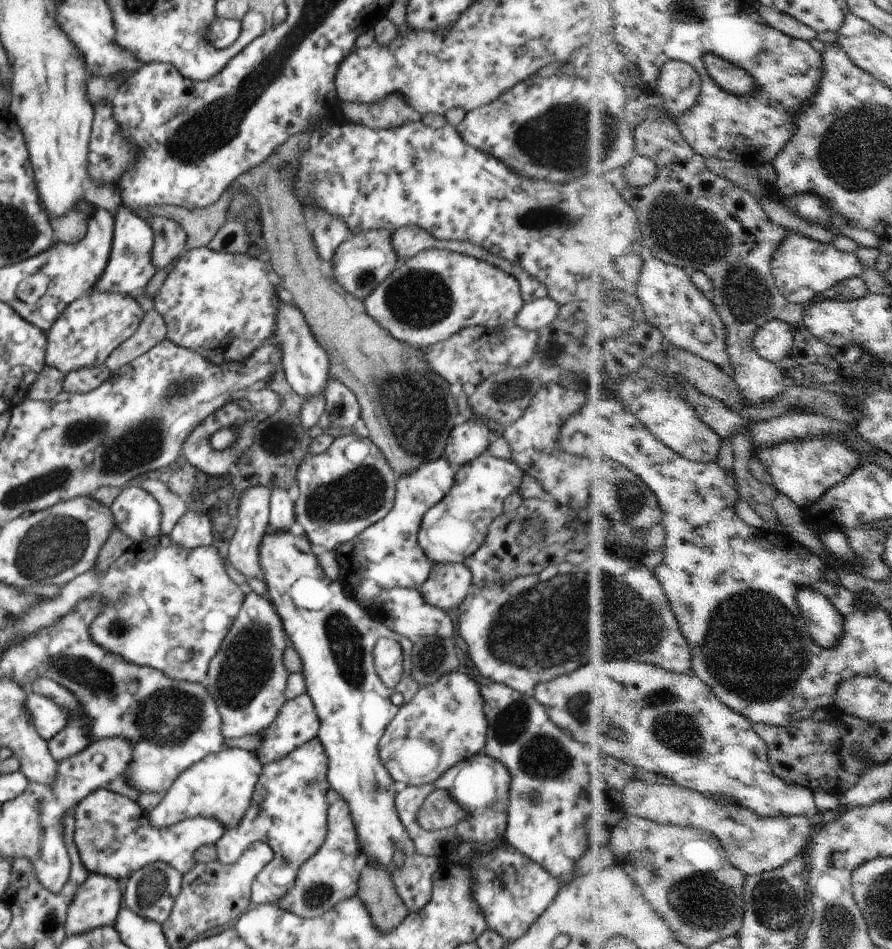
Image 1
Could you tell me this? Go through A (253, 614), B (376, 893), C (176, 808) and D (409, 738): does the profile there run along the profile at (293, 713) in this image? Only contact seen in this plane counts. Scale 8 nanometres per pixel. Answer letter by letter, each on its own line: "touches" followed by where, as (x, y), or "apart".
A: touches (272, 718)
B: apart
C: touches (257, 759)
D: apart

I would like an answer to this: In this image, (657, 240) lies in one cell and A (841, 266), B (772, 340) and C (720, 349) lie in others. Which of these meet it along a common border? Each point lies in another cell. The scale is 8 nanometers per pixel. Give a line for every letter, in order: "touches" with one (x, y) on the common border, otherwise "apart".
A: touches (784, 292)
B: touches (792, 347)
C: touches (727, 333)

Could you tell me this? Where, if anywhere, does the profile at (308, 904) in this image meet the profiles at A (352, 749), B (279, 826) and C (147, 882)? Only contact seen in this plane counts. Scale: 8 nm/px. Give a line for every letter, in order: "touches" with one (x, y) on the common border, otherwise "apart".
A: touches (351, 821)
B: touches (314, 851)
C: apart

